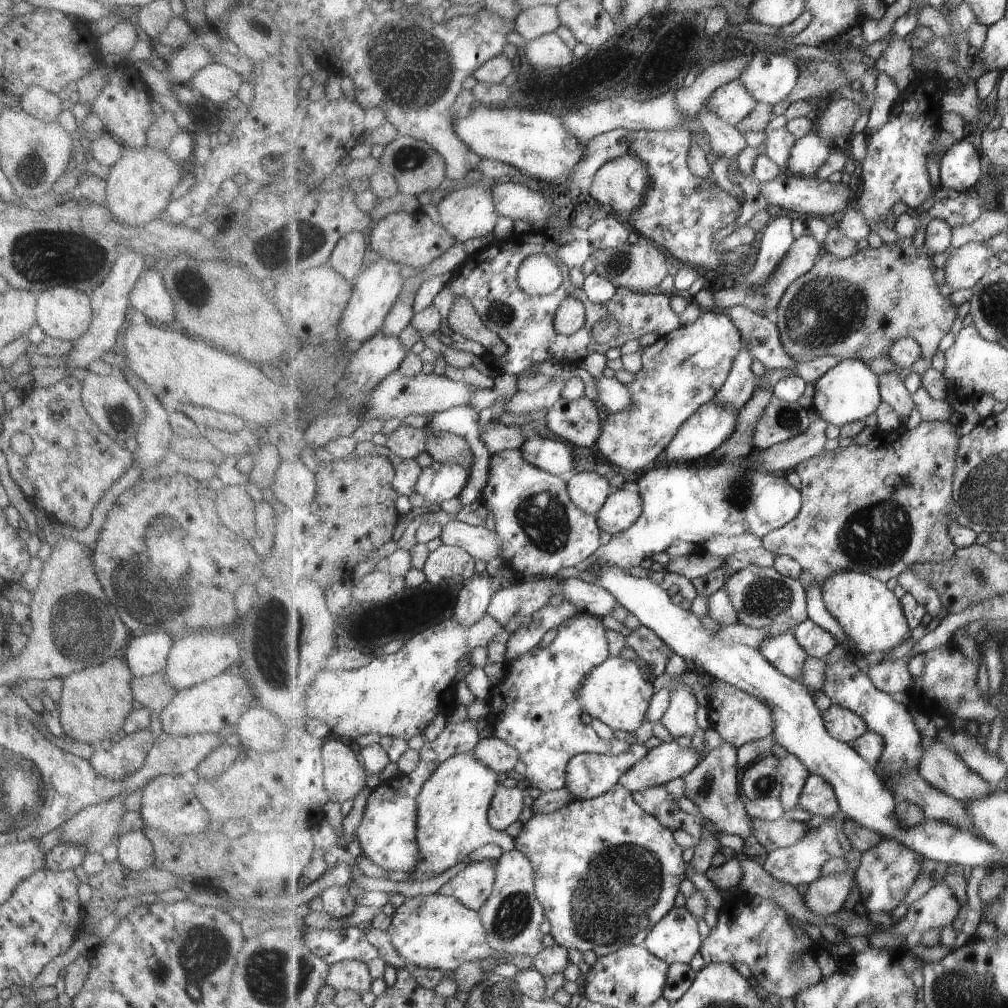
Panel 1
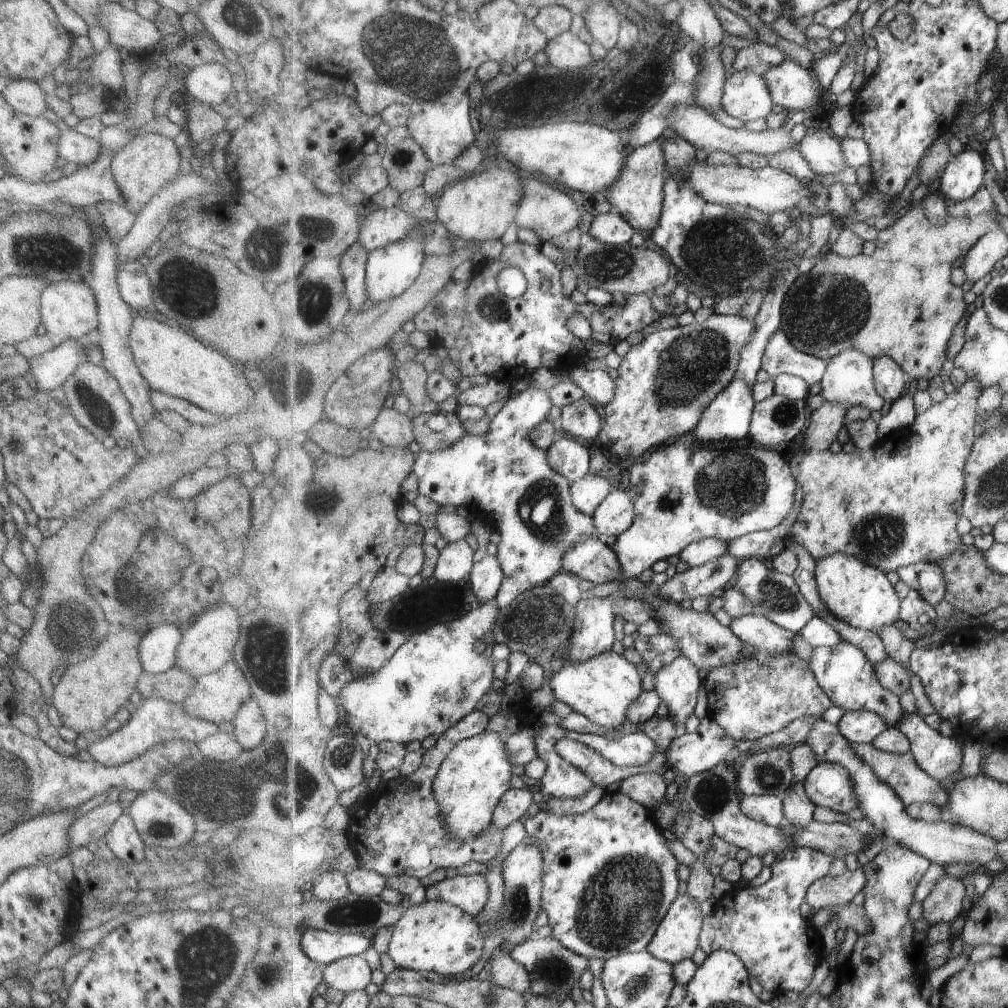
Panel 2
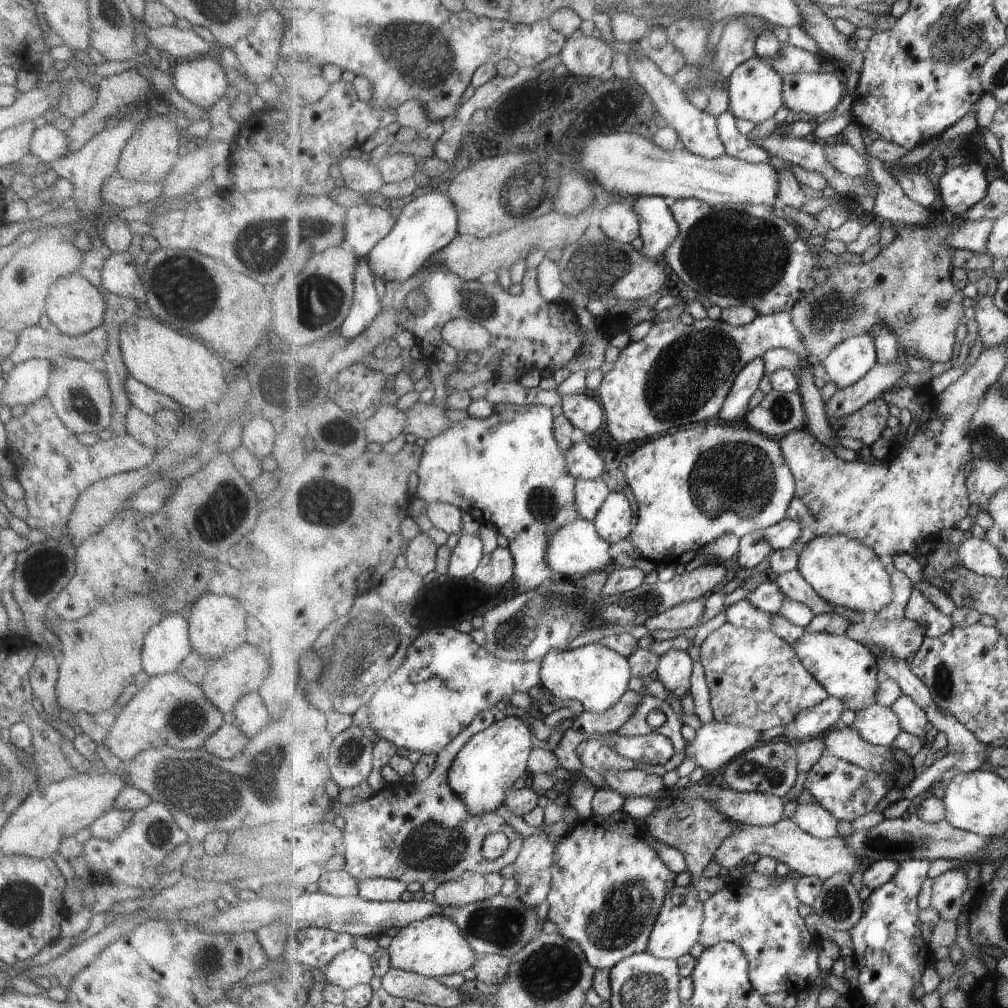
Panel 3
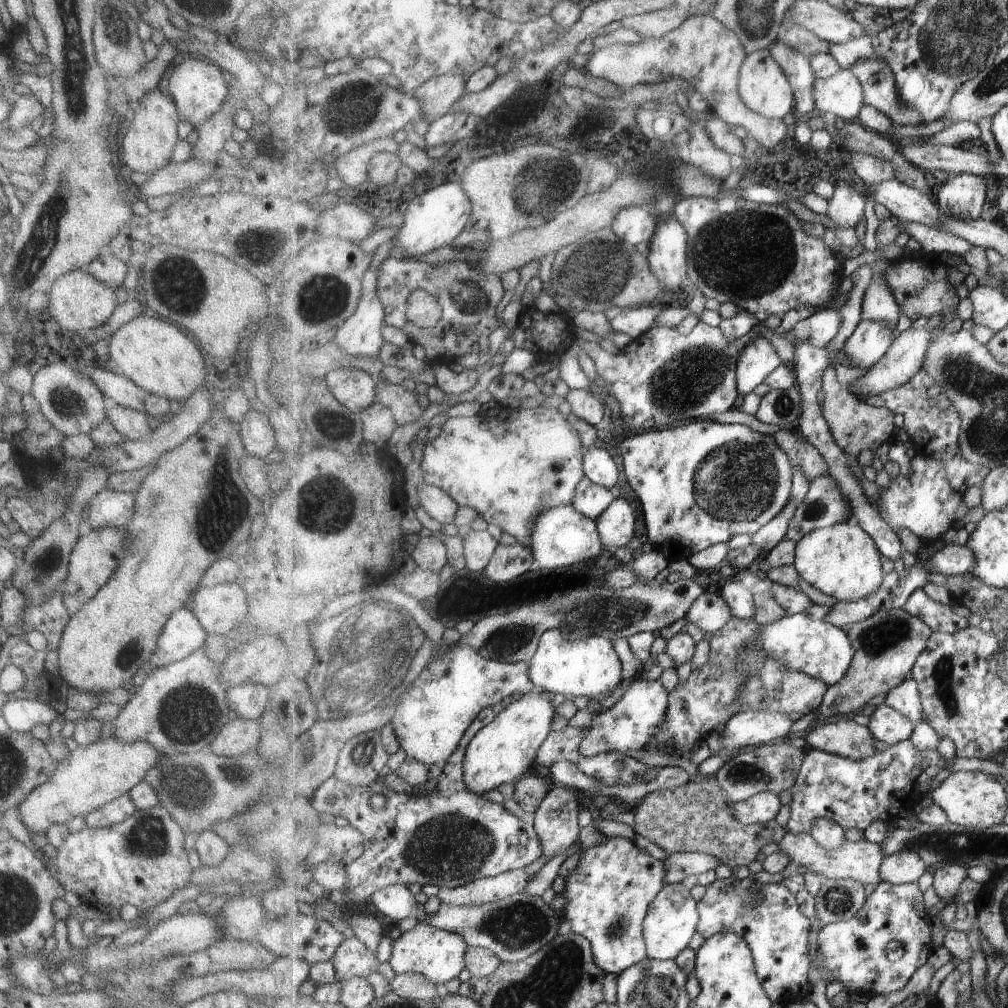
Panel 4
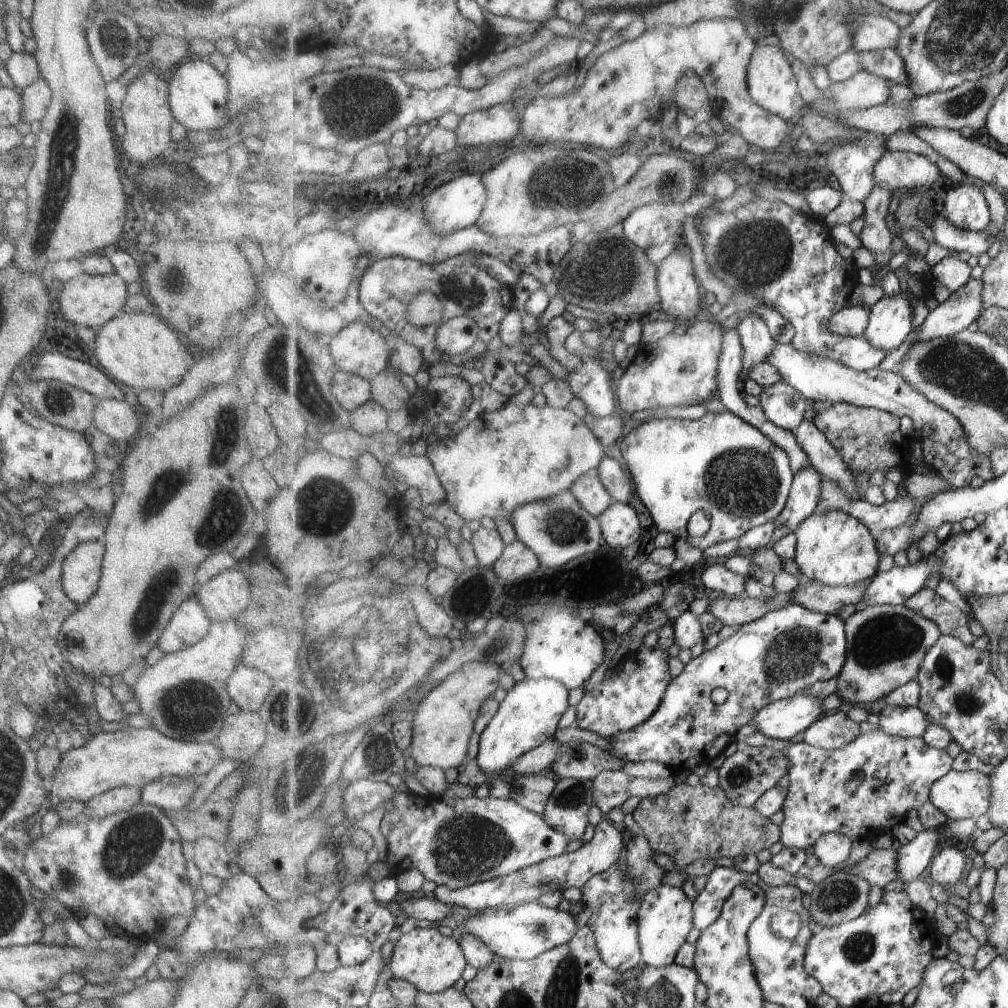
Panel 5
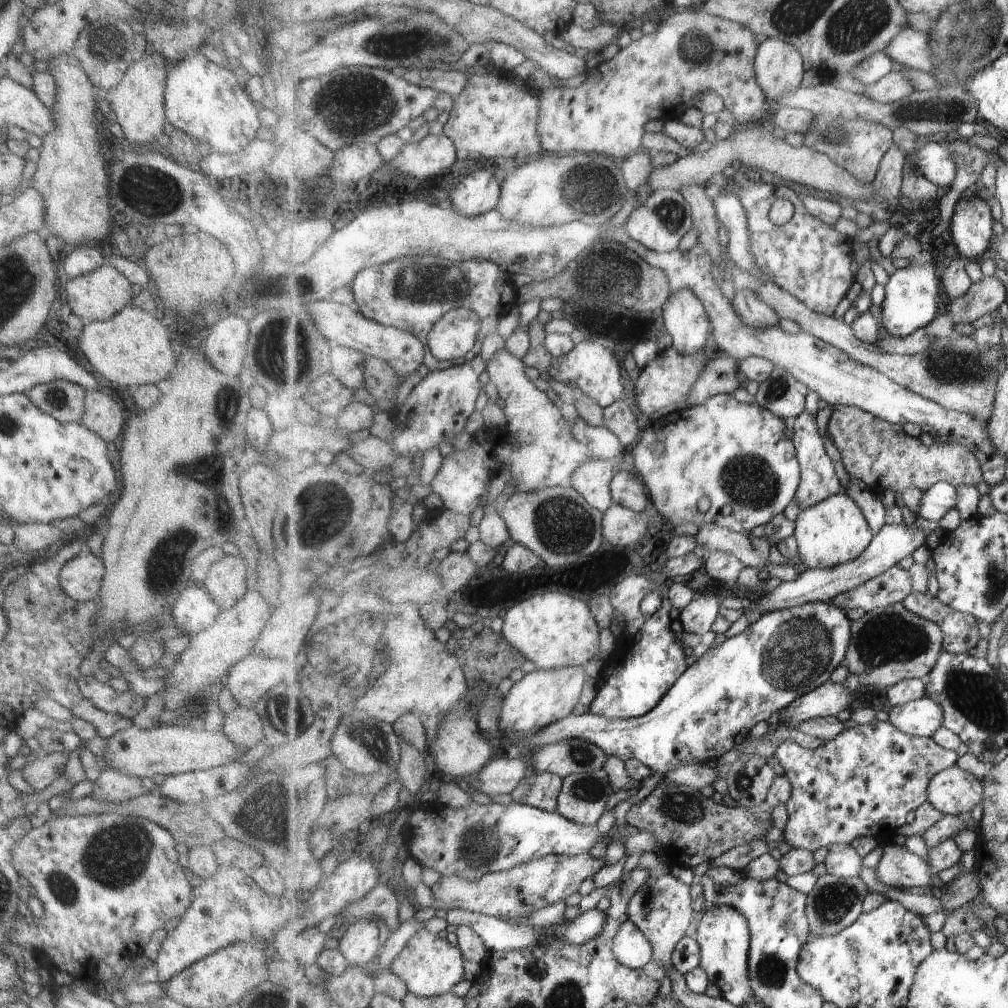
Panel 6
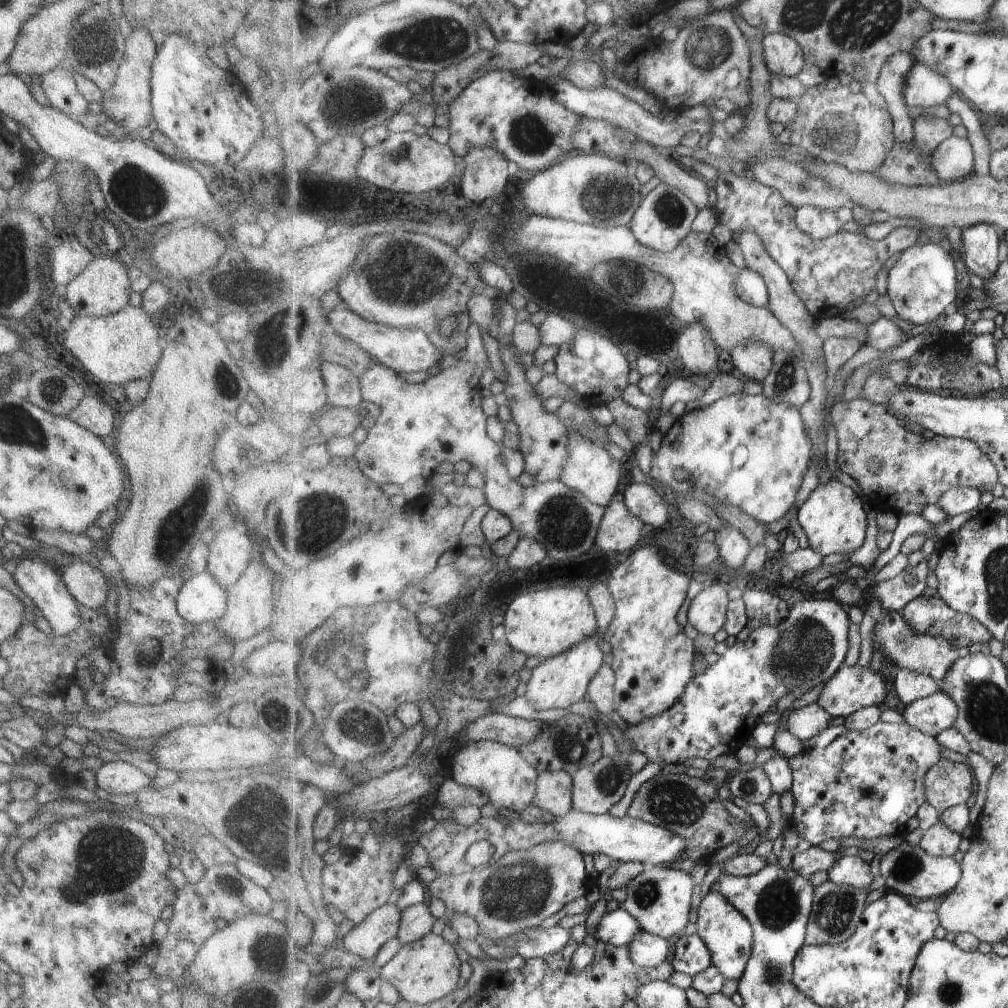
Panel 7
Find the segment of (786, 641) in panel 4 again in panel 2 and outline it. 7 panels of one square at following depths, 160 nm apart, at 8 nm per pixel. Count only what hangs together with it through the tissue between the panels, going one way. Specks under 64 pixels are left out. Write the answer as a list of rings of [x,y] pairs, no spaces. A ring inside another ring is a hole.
[[[841,640],[837,646],[814,649],[813,658],[809,662],[817,682],[835,706],[845,711],[869,711],[881,715],[890,727],[896,727],[905,718],[901,698],[881,684],[874,664],[865,656],[861,647]]]

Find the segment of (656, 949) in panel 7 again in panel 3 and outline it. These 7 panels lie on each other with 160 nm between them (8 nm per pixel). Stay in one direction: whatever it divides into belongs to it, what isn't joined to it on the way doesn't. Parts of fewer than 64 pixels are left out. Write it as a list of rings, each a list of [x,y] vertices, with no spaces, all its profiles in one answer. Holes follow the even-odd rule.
[[[619,810],[609,818],[593,814],[586,821],[578,819],[556,844],[552,889],[546,900],[550,906],[547,919],[556,924],[561,936],[581,946],[595,968],[611,970],[624,958],[647,951],[660,910],[676,887],[677,873],[665,864],[659,851],[648,843],[646,835],[635,824],[637,822],[625,810]]]

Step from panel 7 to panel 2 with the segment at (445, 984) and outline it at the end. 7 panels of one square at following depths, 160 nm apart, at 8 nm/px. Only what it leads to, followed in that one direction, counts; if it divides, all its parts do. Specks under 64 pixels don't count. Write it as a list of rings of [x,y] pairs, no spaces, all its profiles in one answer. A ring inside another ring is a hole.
[[[425,900],[421,904],[409,905],[399,922],[395,924],[388,944],[388,955],[398,967],[421,971],[422,973],[437,972],[443,977],[463,974],[473,968],[485,952],[485,938],[481,926],[464,908],[447,901]]]

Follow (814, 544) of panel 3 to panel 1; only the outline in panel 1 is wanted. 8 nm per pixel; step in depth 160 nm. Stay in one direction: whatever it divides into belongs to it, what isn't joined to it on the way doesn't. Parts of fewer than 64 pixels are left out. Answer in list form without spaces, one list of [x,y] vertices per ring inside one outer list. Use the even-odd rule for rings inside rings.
[[[837,571],[829,575],[822,586],[824,601],[832,617],[863,656],[873,652],[887,652],[907,638],[910,624],[903,606],[893,590],[870,574],[857,571]]]

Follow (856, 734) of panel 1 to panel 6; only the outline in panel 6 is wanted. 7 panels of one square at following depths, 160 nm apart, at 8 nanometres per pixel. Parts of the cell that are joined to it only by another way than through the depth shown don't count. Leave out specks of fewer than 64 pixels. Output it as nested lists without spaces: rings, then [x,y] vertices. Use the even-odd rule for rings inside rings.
[[[925,696],[905,705],[892,707],[887,721],[908,735],[932,737],[942,727],[944,708]]]

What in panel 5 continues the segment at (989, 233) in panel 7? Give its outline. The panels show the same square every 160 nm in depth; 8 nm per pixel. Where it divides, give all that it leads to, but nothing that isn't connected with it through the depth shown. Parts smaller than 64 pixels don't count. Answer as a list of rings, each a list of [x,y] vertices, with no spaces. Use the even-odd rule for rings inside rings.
[[[948,183],[942,212],[959,228],[985,231],[991,222],[989,205],[984,195],[983,184]]]

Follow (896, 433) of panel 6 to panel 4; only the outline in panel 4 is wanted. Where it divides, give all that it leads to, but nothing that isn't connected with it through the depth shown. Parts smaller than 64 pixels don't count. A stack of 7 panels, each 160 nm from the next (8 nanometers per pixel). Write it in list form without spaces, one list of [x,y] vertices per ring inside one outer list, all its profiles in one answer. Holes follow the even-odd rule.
[[[835,365],[827,367],[822,388],[825,392],[825,399],[822,404],[824,417],[831,427],[837,444],[847,455],[855,454],[857,457],[859,452],[865,448],[875,452],[885,442],[891,443],[894,440],[895,422],[893,422],[893,418],[895,418],[895,413],[888,408],[869,404],[855,396],[847,385],[841,384],[841,381],[837,380]]]

